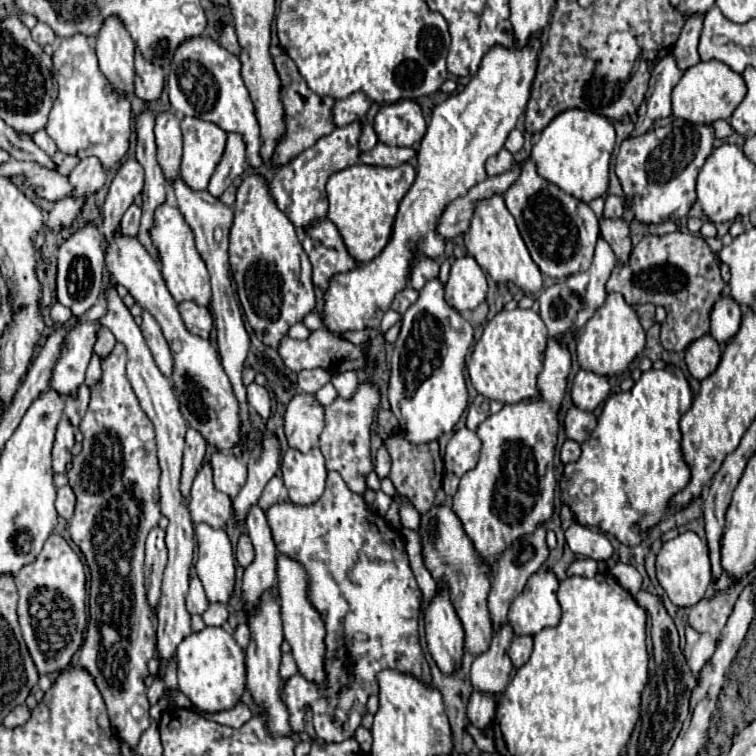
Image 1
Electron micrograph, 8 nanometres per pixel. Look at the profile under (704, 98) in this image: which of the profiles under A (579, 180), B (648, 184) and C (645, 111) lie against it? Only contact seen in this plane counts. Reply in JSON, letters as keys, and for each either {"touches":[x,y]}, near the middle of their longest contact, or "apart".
{"A":"apart","B":{"touches":[692,122]},"C":{"touches":[671,93]}}

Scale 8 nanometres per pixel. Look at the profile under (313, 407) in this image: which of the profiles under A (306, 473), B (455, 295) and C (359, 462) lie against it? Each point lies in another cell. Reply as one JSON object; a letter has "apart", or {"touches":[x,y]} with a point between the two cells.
{"A":{"touches":[301,451]},"B":"apart","C":{"touches":[323,427]}}

